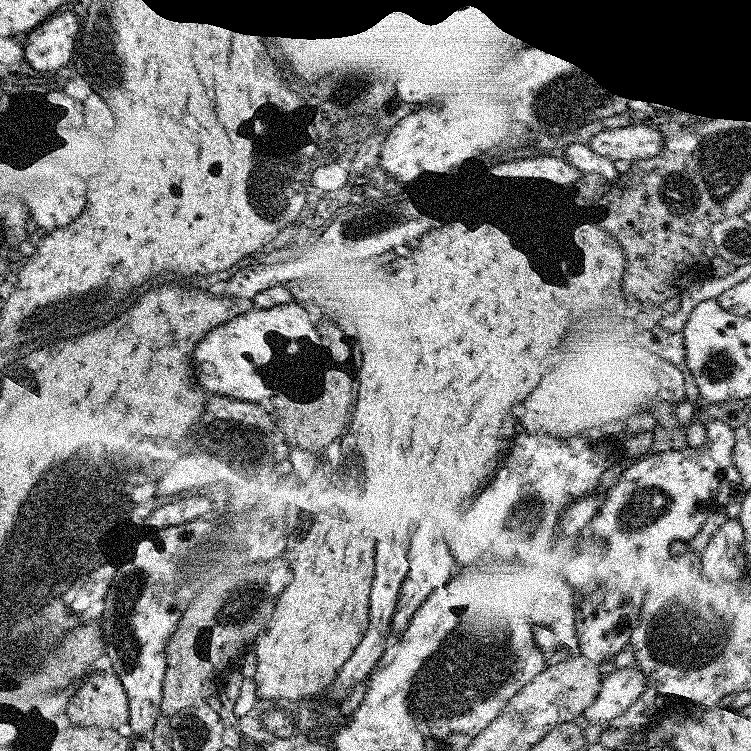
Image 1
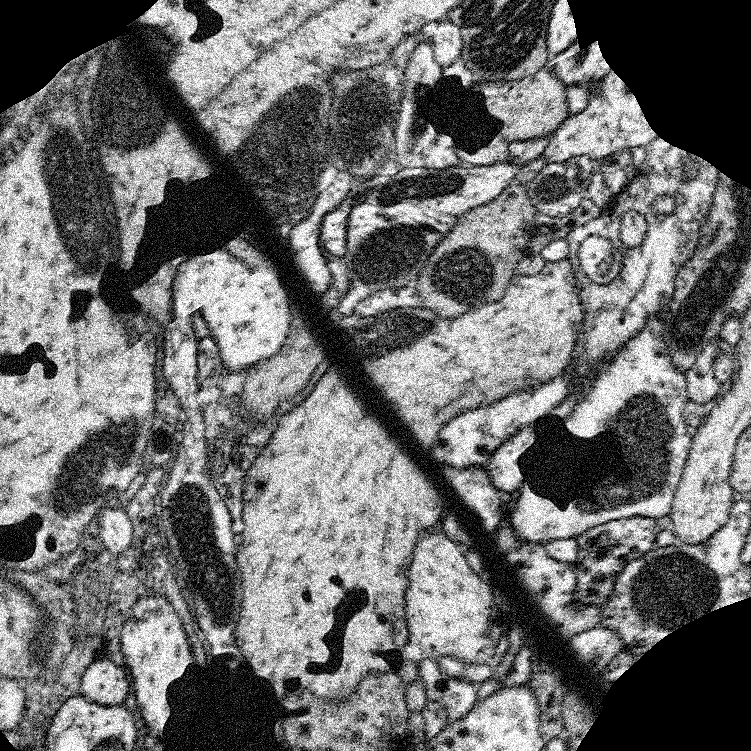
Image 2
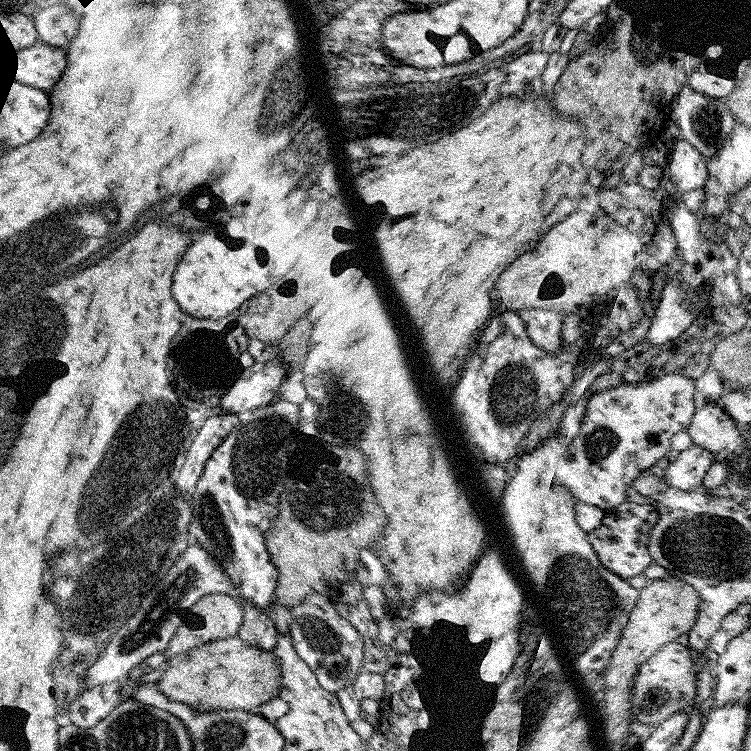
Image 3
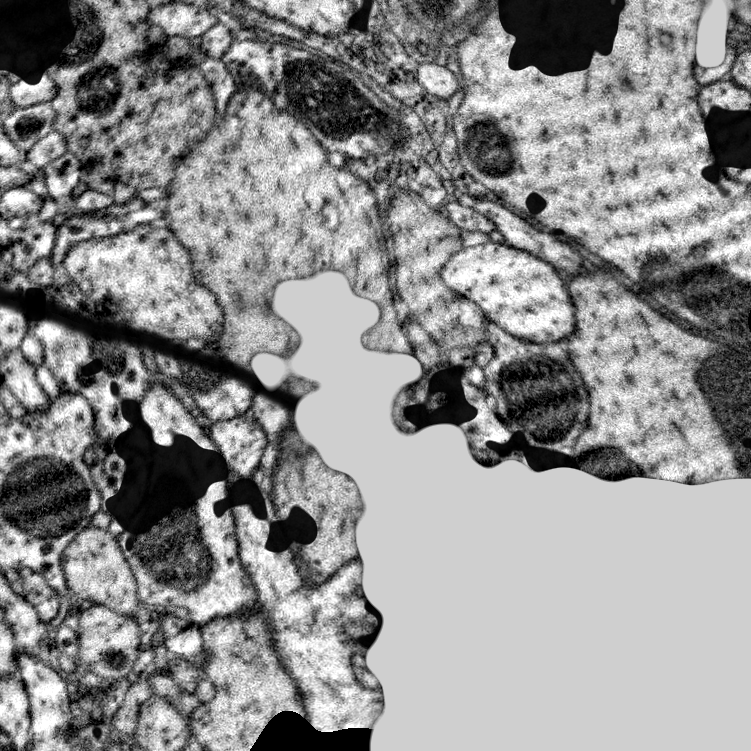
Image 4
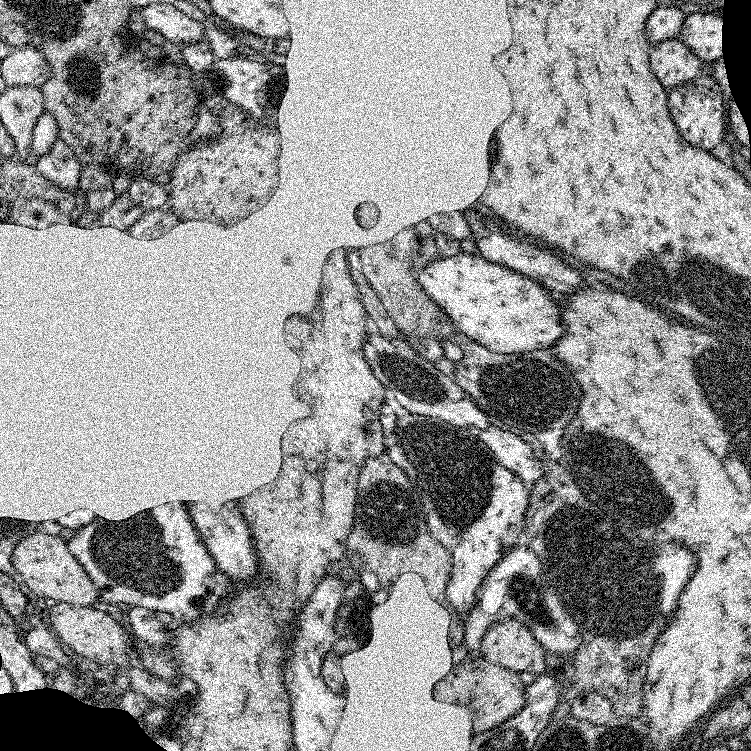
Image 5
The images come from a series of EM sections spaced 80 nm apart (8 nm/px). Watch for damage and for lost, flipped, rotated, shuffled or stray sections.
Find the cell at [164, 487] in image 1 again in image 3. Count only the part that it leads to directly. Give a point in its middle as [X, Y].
[259, 384]

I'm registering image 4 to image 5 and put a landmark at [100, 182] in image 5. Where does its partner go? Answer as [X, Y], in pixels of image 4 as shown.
[100, 184]

